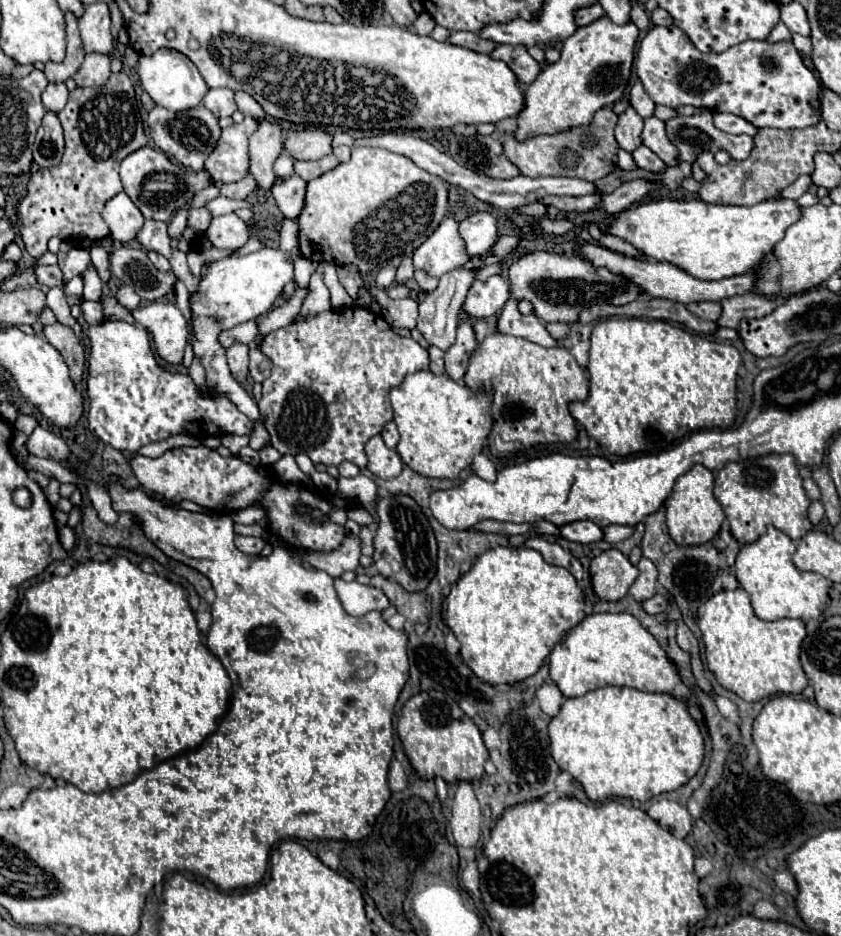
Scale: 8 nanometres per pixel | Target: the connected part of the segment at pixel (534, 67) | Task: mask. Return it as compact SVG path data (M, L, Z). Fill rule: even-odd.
M497 46L491 58L505 62L521 84L531 84L541 72L541 66L527 54L525 46Z

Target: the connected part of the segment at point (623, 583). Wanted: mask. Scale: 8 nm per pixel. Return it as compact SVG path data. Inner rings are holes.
M611 548L591 560L589 574L595 594L601 600L617 602L627 594L629 586L639 576L639 570L629 562L623 552Z

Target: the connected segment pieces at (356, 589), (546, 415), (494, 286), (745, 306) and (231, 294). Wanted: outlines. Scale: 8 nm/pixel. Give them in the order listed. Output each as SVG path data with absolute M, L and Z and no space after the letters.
M335 578L335 590L339 594L339 600L351 616L363 616L371 610L385 610L389 608L389 600L383 590L359 584L359 582L345 582L341 578Z
M491 334L481 342L481 348L471 354L463 382L477 392L493 392L489 450L497 458L537 444L573 442L577 438L569 404L575 400L585 402L589 398L589 374L565 348L543 348L525 338Z
M491 276L487 282L475 280L463 302L463 312L475 320L489 318L503 308L509 296L509 282L501 276Z
M745 294L745 296L735 296L735 298L725 298L721 304L721 316L717 320L719 326L725 328L737 328L741 318L763 318L767 316L771 310L775 310L775 306L779 306L783 302L783 298L765 298L759 294Z
M261 248L259 252L239 256L239 258L223 258L219 262L213 262L207 266L207 270L201 276L201 282L197 290L191 294L191 328L193 328L193 354L201 360L207 376L207 388L209 394L223 394L227 396L243 414L247 414L251 420L259 418L259 408L255 400L241 388L239 382L231 378L225 348L219 342L219 334L223 328L233 328L241 322L253 320L255 316L263 316L271 310L273 302L281 294L283 286L293 280L293 262L301 254L299 250L293 250L291 254L285 254L275 248Z

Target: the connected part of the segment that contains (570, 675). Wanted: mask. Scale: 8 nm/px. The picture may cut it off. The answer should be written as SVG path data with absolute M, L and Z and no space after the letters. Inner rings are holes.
M627 612L619 614L591 614L567 632L567 638L559 642L549 656L551 678L563 692L563 696L585 696L591 690L605 686L627 686L641 692L663 692L679 700L687 700L689 688L677 674L675 664L667 658L667 652L643 630L639 620Z

